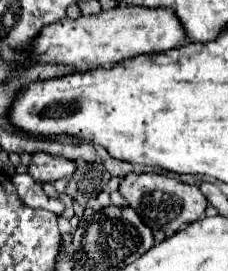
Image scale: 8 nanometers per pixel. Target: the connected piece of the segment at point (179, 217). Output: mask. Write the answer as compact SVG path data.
M128 173L120 183L120 193L152 231L162 229L168 235L176 233L184 223L194 223L202 219L208 207L208 199L200 193L196 185L186 185L158 173Z

